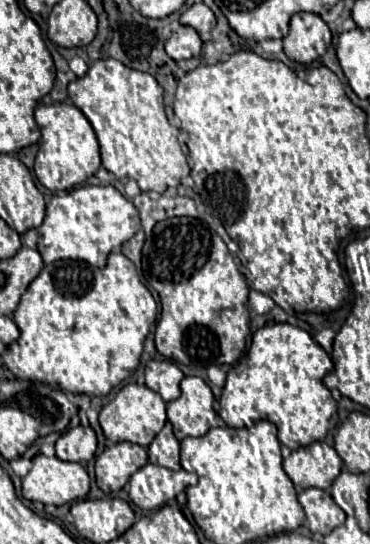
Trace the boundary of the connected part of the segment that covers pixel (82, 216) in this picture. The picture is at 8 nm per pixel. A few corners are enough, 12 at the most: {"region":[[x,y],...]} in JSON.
{"region":[[114,186],[52,196],[24,244],[44,262],[108,254],[140,228]]}

